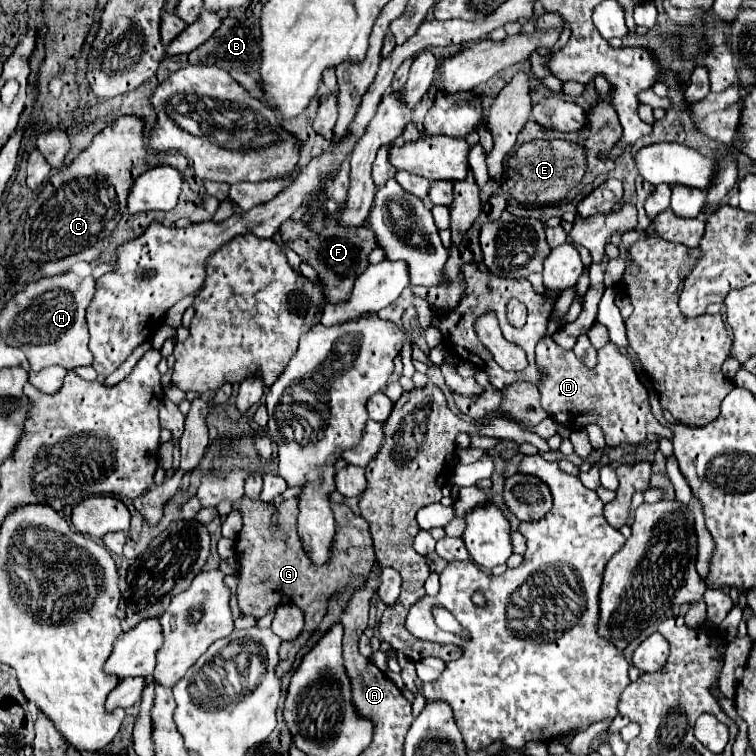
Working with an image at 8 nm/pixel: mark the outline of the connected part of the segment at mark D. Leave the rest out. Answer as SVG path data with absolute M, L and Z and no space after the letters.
M543 337L537 343L537 365L545 371L545 379L539 385L541 405L555 423L573 431L595 423L603 429L607 445L641 443L649 433L663 437L665 427L651 411L647 389L639 381L631 359L615 343L609 341L601 347L597 367L587 369L573 351L565 351L551 337Z

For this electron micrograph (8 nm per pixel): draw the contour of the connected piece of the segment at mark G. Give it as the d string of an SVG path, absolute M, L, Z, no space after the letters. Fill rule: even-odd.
M247 497L239 499L233 503L233 509L241 511L243 515L243 529L235 541L235 551L239 557L239 565L241 565L241 581L237 587L237 599L239 599L239 607L243 611L243 615L253 615L253 617L263 617L269 609L281 605L281 603L297 603L297 607L305 613L305 629L303 633L295 639L295 641L285 641L281 645L281 661L277 667L277 675L283 677L287 671L291 671L291 665L295 661L295 655L301 651L301 647L307 645L307 641L311 639L311 635L315 633L315 629L319 627L319 623L323 621L325 613L327 613L327 601L341 589L349 587L355 581L365 581L369 571L373 569L375 563L375 551L373 551L373 539L369 533L369 525L365 523L365 519L357 517L347 505L339 505L333 503L333 511L335 511L335 521L339 523L337 527L337 537L335 537L335 545L333 545L333 553L331 553L331 561L321 565L321 567L313 567L305 549L301 547L301 541L297 537L297 499L287 499L281 501L277 507L273 507L271 503L255 503L249 501ZM279 511L279 527L275 533L269 531L269 523L271 523L271 515Z

